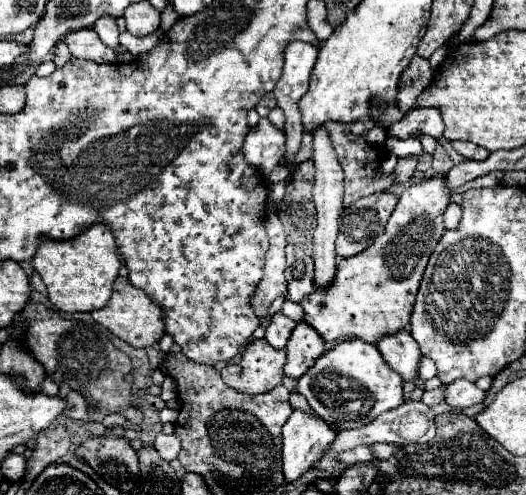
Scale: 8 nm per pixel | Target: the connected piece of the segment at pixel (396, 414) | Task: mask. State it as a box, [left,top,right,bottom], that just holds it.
[314,402,436,472]

